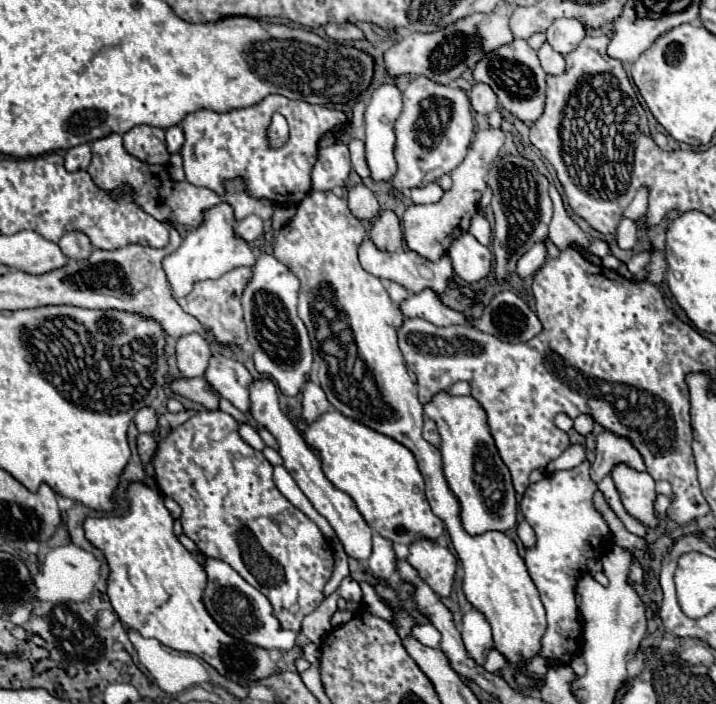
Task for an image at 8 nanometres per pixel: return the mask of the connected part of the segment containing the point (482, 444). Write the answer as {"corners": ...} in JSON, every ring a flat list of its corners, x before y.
{"corners":[[438,393,432,403,424,405,424,413,436,421,440,435,442,435,442,463,444,463,444,477,460,503,460,521,466,533,482,535,486,531,500,531,506,533,516,527,516,491,512,487,512,477,508,467,502,463,492,435,486,425,486,413,474,397,450,397,448,393]]}

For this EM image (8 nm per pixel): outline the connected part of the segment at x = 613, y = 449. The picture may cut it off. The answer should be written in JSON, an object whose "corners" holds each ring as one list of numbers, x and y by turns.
{"corners":[[604,431,596,437,596,461,592,463,590,477,600,483,606,475,612,473,612,467,616,467,616,463,628,463,628,467,632,467,634,471,646,471,640,453,630,445,628,439]]}

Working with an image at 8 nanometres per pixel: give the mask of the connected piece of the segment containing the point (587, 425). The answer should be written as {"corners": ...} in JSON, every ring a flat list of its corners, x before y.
{"corners":[[580,415,580,417,574,419,574,429,576,429,580,435,588,437,588,435,592,433,592,429,594,429,594,419,592,419,590,415]]}

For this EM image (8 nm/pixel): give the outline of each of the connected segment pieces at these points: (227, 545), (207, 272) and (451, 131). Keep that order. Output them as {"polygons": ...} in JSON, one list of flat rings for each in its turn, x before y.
{"polygons":[[[198,411,186,423,172,429,158,445,154,467,160,491,182,507,180,519,184,535,190,537,206,557,220,559,236,569,252,587,268,597,280,625,298,633,304,617,324,599,322,589,332,575,334,553,316,523,278,491,272,479,274,467,240,437,238,421,224,411]],[[226,203,216,205,210,211,206,211,206,221,198,229,190,231,174,253,162,259,162,269,168,277,174,299,182,299,184,295,188,295,198,281,218,279,220,275,232,271,232,267,242,267,242,265,252,267,252,263,256,263,254,251,250,249,248,243,234,237,232,227,234,227,234,215,230,205]],[[426,77,414,79,402,97,404,109,394,127,398,171,392,177,392,185,396,191,408,193,416,187,436,183,442,175,450,173,464,161,464,155,472,145,474,119,470,101,462,89,438,85]]]}

